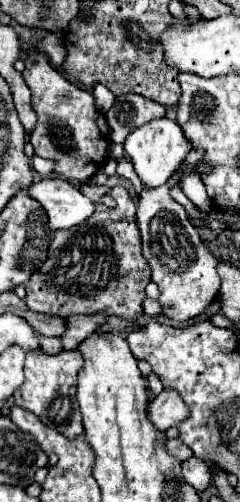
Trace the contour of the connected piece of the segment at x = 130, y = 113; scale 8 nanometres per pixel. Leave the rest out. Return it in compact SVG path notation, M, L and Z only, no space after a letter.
M123 94L117 96L109 112L105 114L109 130L111 130L111 140L123 144L129 132L133 132L137 126L159 118L165 114L165 106L157 104L145 96L139 94Z

